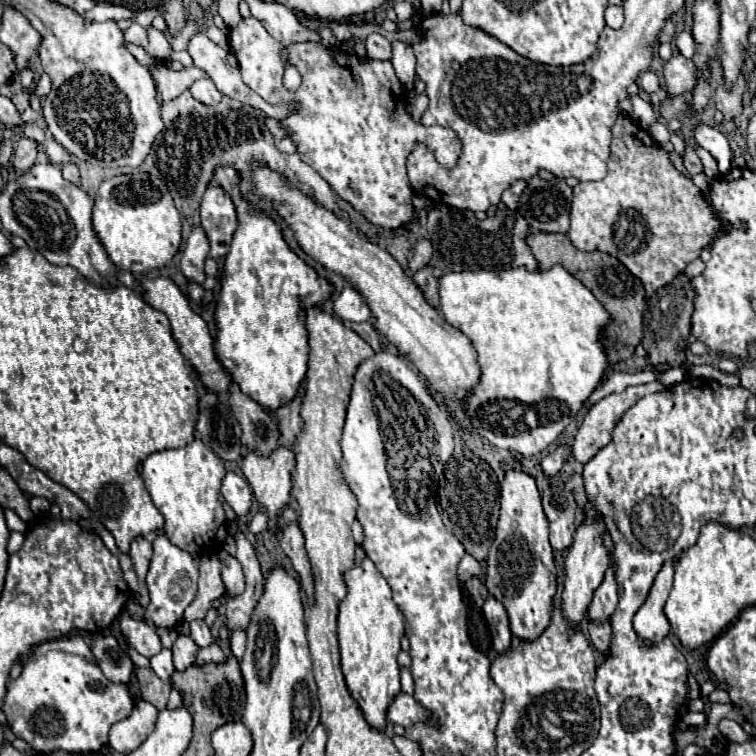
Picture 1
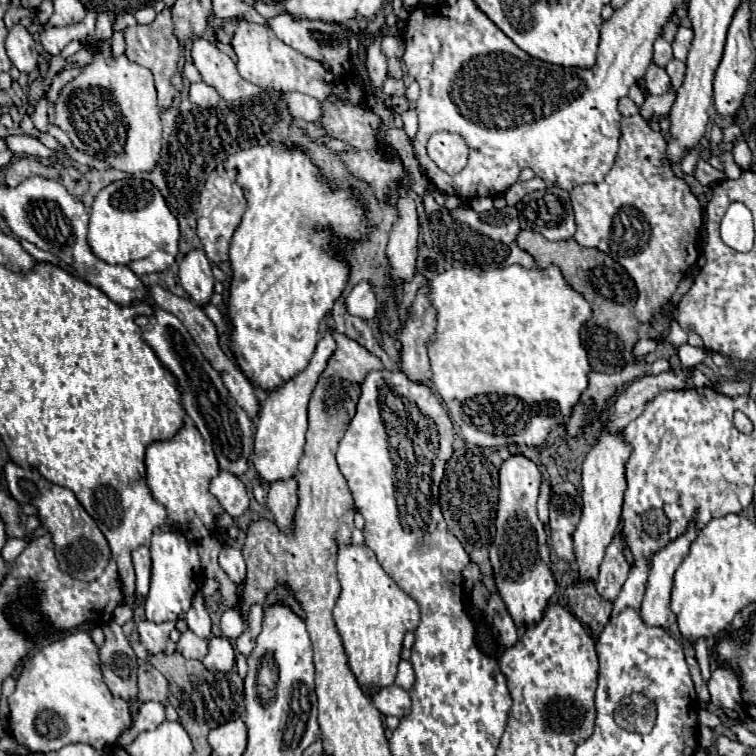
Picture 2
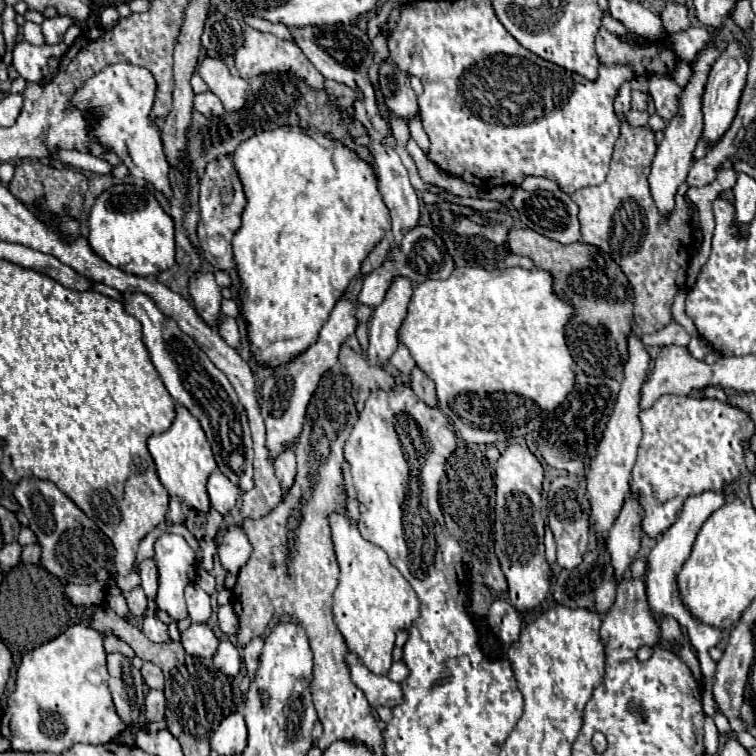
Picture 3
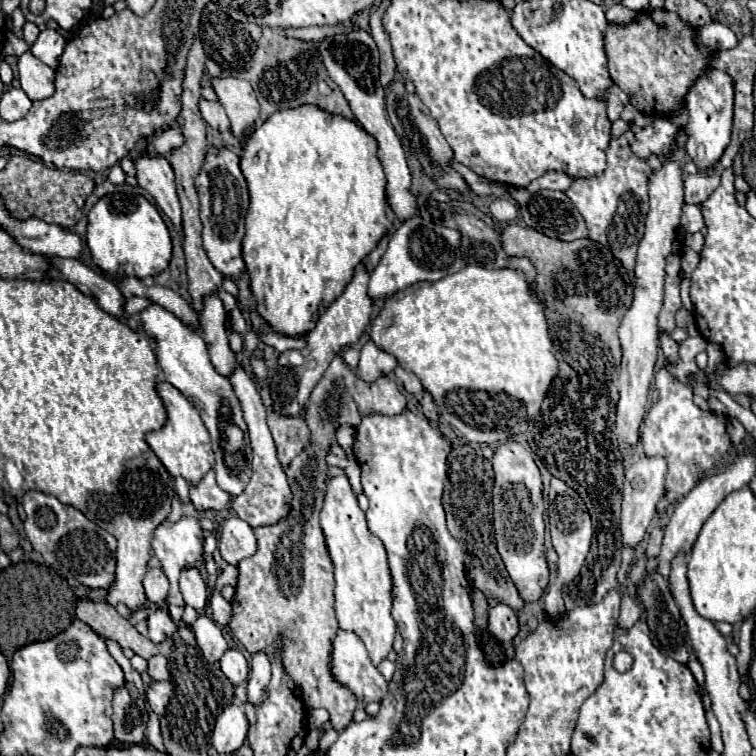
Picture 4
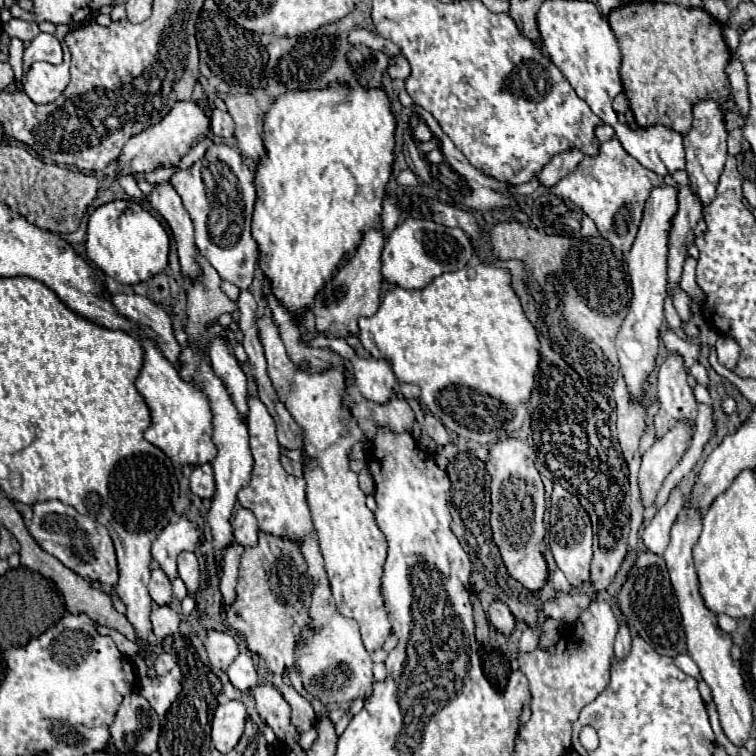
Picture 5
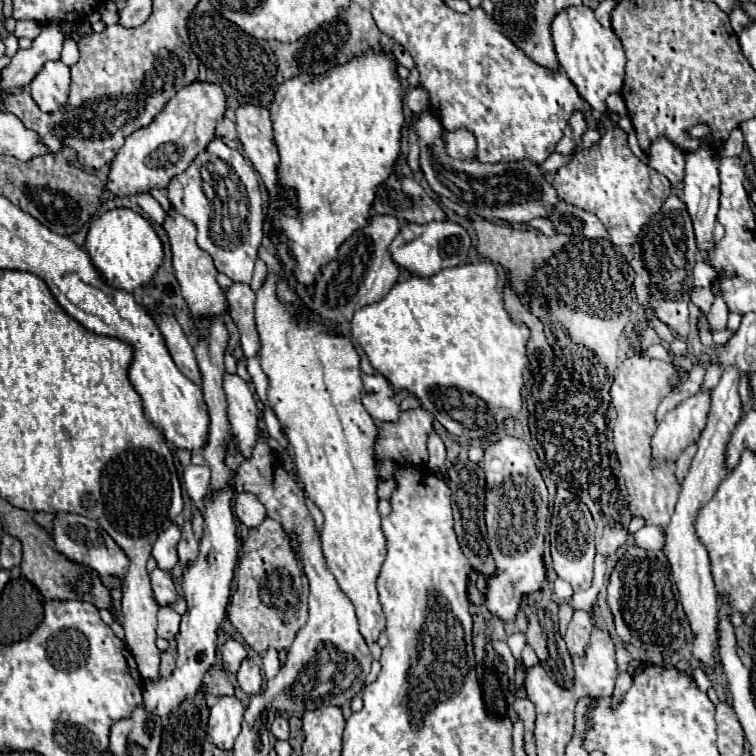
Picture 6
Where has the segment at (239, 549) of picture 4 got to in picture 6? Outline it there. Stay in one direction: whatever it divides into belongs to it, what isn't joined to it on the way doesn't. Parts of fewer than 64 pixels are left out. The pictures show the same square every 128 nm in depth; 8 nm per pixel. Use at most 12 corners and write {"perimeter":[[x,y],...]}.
{"perimeter":[[254,494],[234,496],[234,514],[248,528],[266,518]]}

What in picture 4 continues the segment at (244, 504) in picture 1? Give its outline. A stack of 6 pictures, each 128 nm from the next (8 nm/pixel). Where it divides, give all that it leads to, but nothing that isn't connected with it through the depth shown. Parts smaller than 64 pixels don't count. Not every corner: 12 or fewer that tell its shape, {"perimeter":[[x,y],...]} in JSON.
{"perimeter":[[214,470],[190,488],[190,500],[204,510],[224,510],[232,500]]}

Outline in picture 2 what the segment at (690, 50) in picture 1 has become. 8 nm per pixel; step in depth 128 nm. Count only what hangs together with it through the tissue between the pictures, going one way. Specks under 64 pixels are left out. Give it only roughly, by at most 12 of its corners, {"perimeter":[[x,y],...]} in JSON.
{"perimeter":[[678,28],[672,48],[674,58],[686,60],[694,32]]}

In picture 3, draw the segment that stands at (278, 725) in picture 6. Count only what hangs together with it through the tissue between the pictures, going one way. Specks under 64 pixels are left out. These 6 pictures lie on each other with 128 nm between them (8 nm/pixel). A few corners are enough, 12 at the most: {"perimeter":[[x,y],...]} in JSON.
{"perimeter":[[256,638],[242,648],[248,678],[254,680],[264,640]]}

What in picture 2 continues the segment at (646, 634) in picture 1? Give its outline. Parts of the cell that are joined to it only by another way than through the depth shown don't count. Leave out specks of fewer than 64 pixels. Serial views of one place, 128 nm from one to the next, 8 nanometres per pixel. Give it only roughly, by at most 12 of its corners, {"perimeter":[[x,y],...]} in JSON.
{"perimeter":[[694,522],[650,560],[648,626],[670,628],[672,578],[696,538]]}

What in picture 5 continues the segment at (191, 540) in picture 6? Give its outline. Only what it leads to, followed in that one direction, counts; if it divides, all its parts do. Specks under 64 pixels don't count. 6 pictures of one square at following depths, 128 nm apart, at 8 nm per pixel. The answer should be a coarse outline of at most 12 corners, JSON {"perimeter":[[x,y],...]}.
{"perimeter":[[194,552],[178,554],[178,576],[188,592],[200,590],[200,564]]}

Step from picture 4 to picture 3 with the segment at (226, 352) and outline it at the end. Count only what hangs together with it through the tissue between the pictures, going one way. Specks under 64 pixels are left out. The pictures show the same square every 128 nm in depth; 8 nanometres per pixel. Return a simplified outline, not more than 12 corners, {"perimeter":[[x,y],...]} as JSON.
{"perimeter":[[212,274],[190,278],[198,316],[212,328],[220,322],[220,286]]}

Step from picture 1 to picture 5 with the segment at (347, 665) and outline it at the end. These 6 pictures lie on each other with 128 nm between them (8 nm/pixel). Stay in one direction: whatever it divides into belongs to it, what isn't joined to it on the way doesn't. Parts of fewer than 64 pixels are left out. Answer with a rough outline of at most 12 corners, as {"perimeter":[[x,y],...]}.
{"perimeter":[[256,324],[278,400],[302,428],[306,498],[342,616],[366,650],[392,634],[388,546],[358,474],[344,368],[302,370]]}

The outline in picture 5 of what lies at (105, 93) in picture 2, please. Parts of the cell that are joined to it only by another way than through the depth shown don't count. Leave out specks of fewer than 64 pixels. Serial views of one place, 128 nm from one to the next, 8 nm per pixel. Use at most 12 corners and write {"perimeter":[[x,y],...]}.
{"perimeter":[[166,182],[148,196],[168,222],[184,280],[202,276],[194,226],[176,190]]}

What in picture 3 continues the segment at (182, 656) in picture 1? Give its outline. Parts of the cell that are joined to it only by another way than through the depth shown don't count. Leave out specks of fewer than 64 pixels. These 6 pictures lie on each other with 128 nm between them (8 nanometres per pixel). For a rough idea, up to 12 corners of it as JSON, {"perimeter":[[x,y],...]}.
{"perimeter":[[208,624],[182,632],[184,650],[212,658],[218,638]]}

